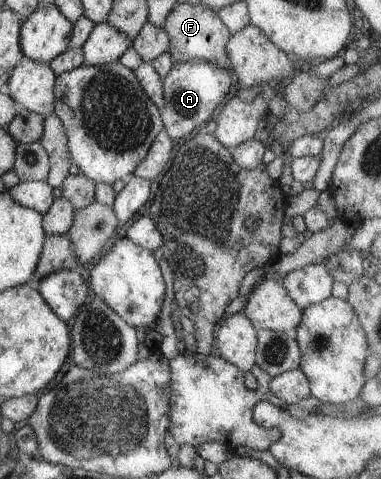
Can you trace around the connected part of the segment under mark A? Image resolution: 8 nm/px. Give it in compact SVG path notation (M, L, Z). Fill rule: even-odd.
M193 60L187 61L186 63L174 63L173 68L167 73L167 76L164 76L162 78L162 83L164 90L165 106L163 106L163 108L160 110L160 117L164 122L164 129L168 132L168 135L173 140L181 140L181 138L185 138L187 134L191 134L191 132L193 132L193 130L197 128L199 124L203 124L203 122L209 122L211 119L215 118L215 114L218 112L217 106L221 106L221 102L227 102L227 100L232 95L229 90L231 90L231 84L235 84L235 77L233 76L231 70L221 68L215 63L210 63L203 60Z

